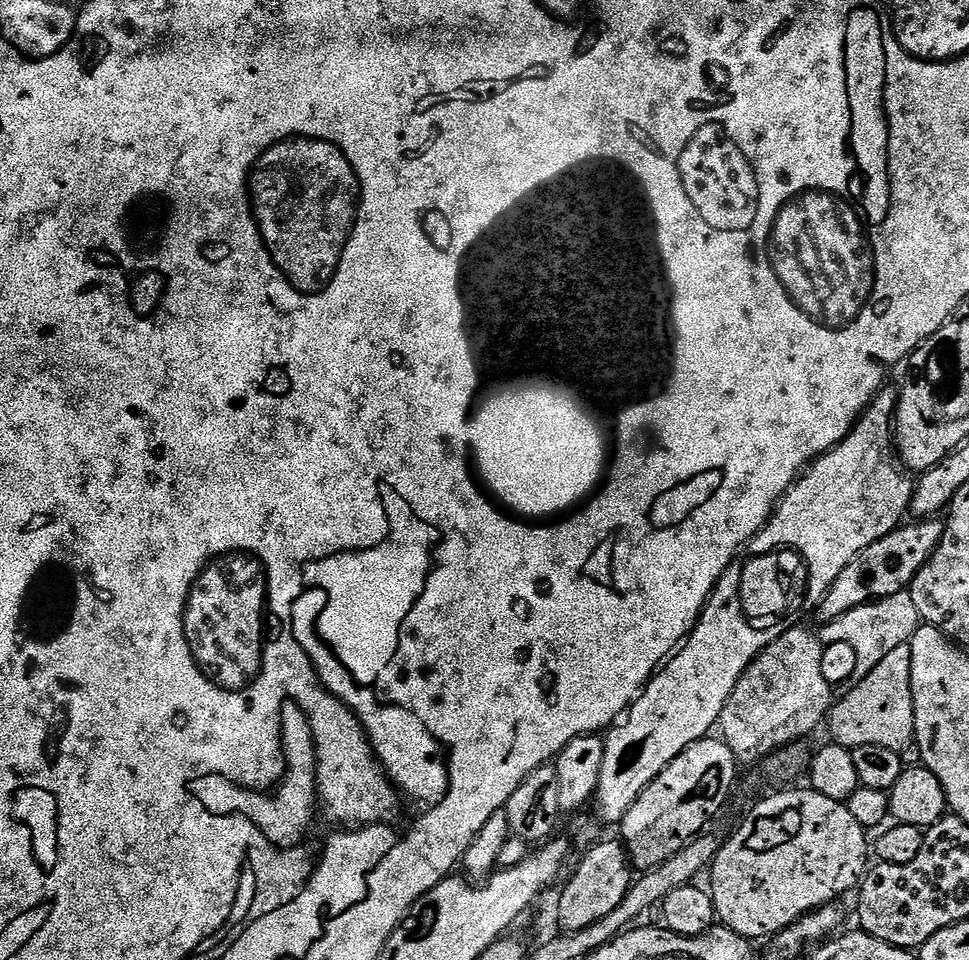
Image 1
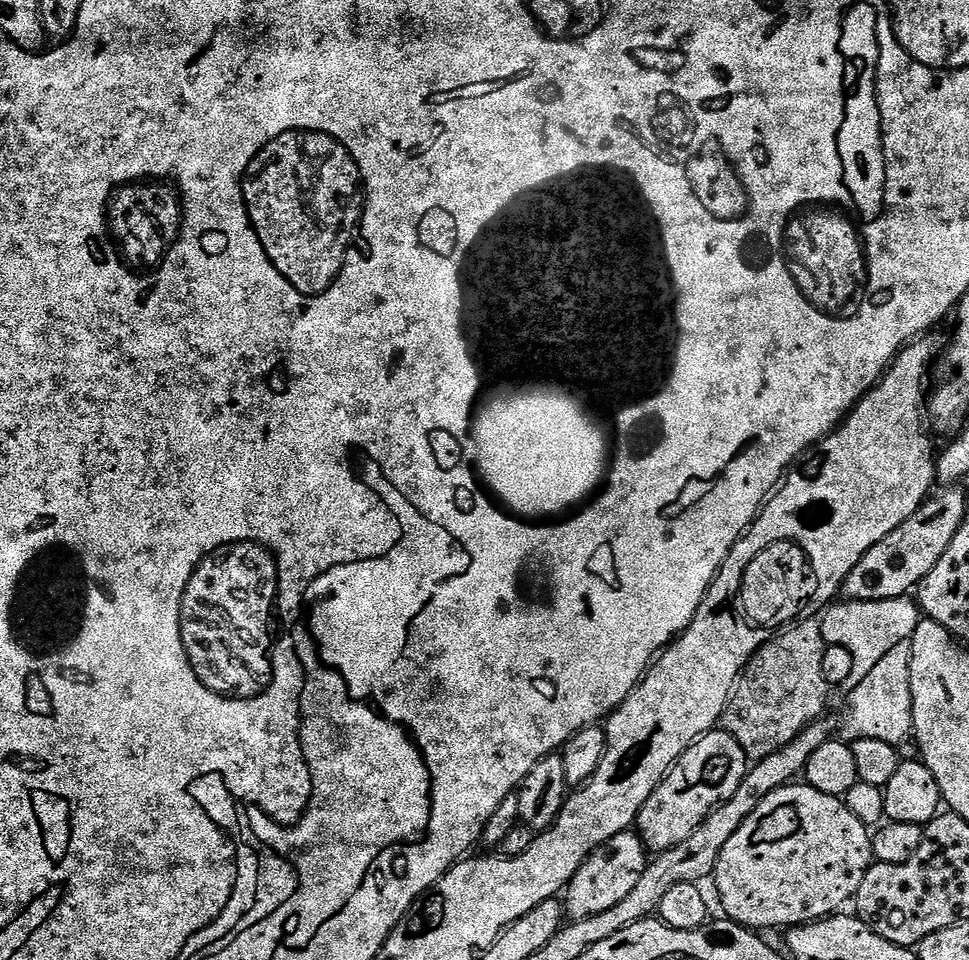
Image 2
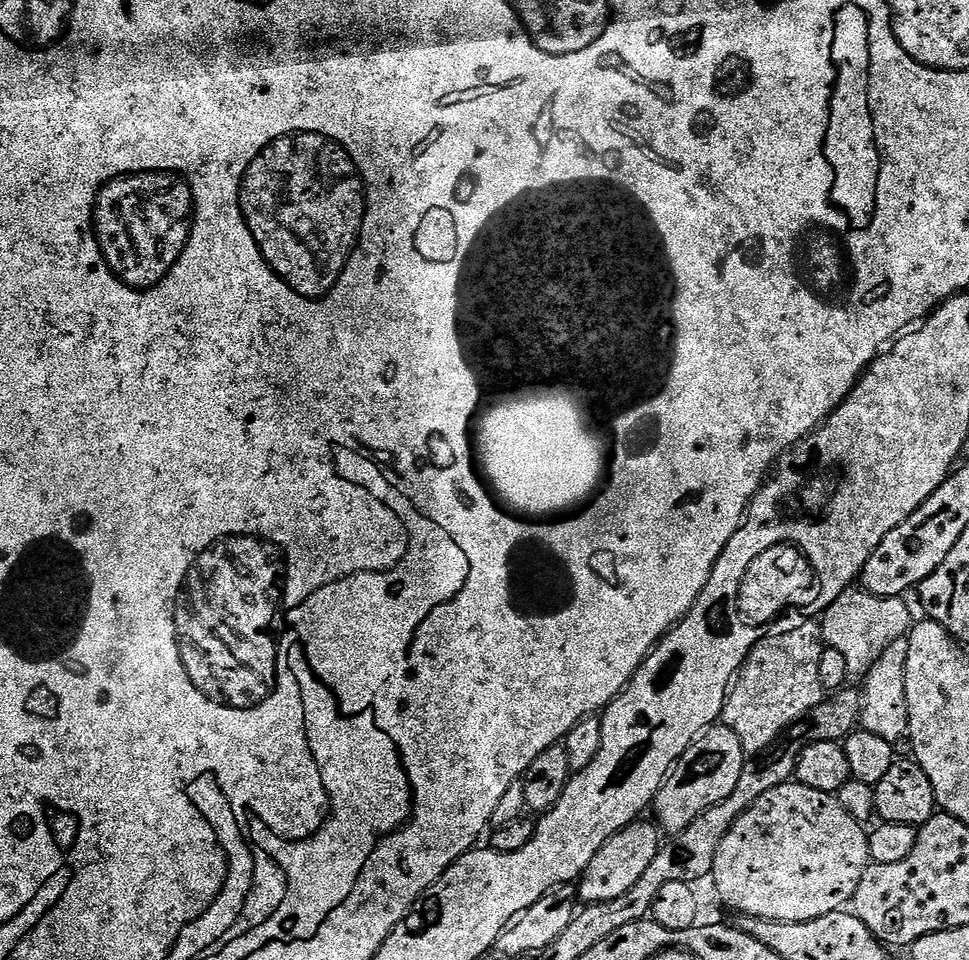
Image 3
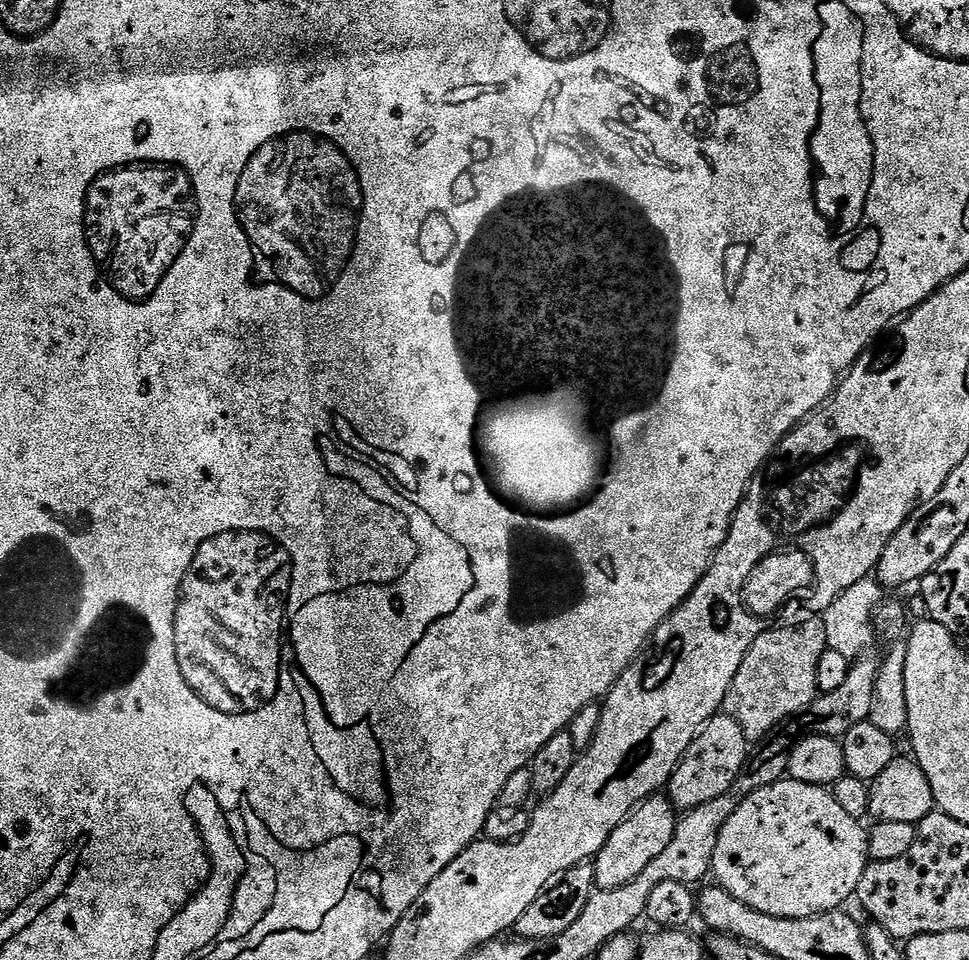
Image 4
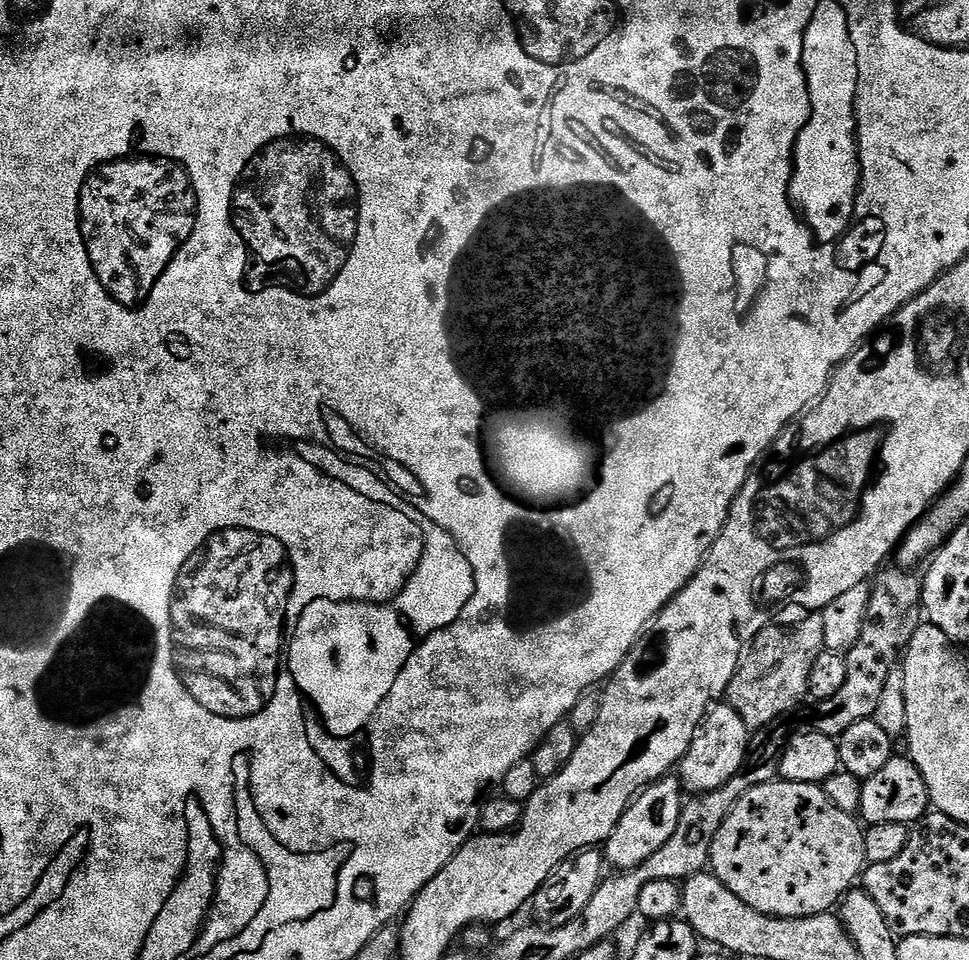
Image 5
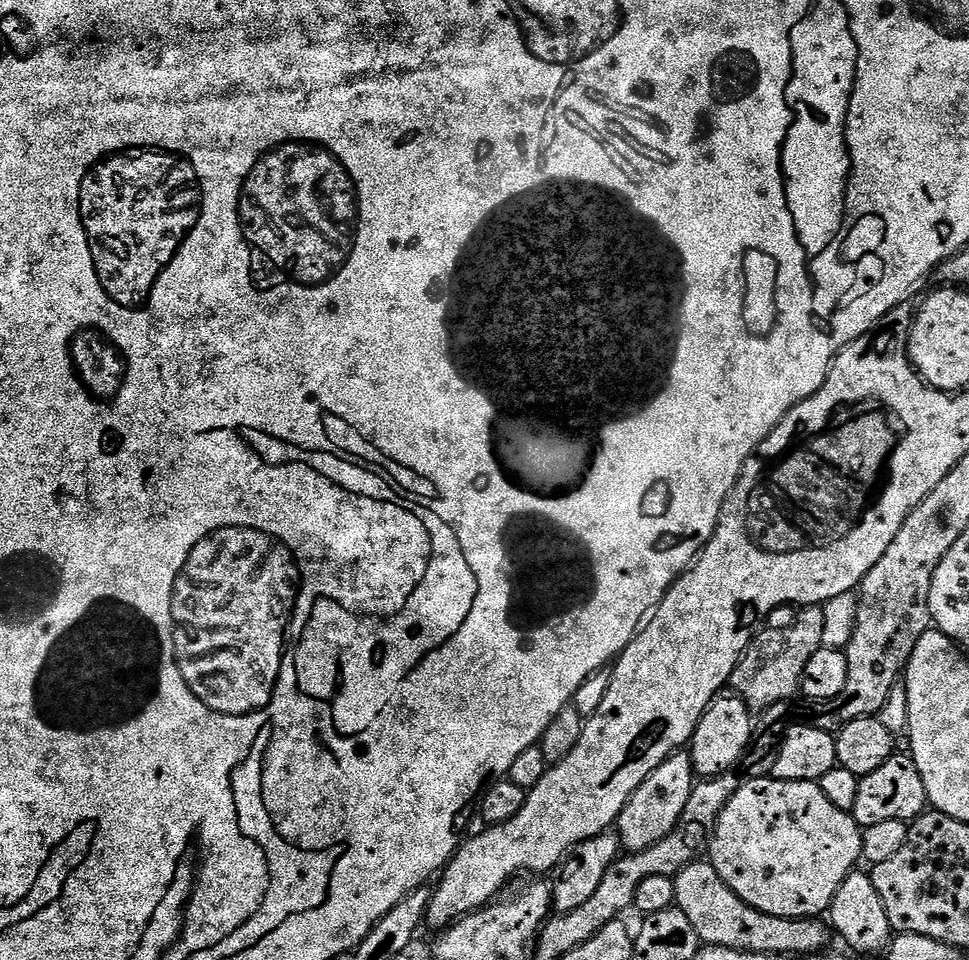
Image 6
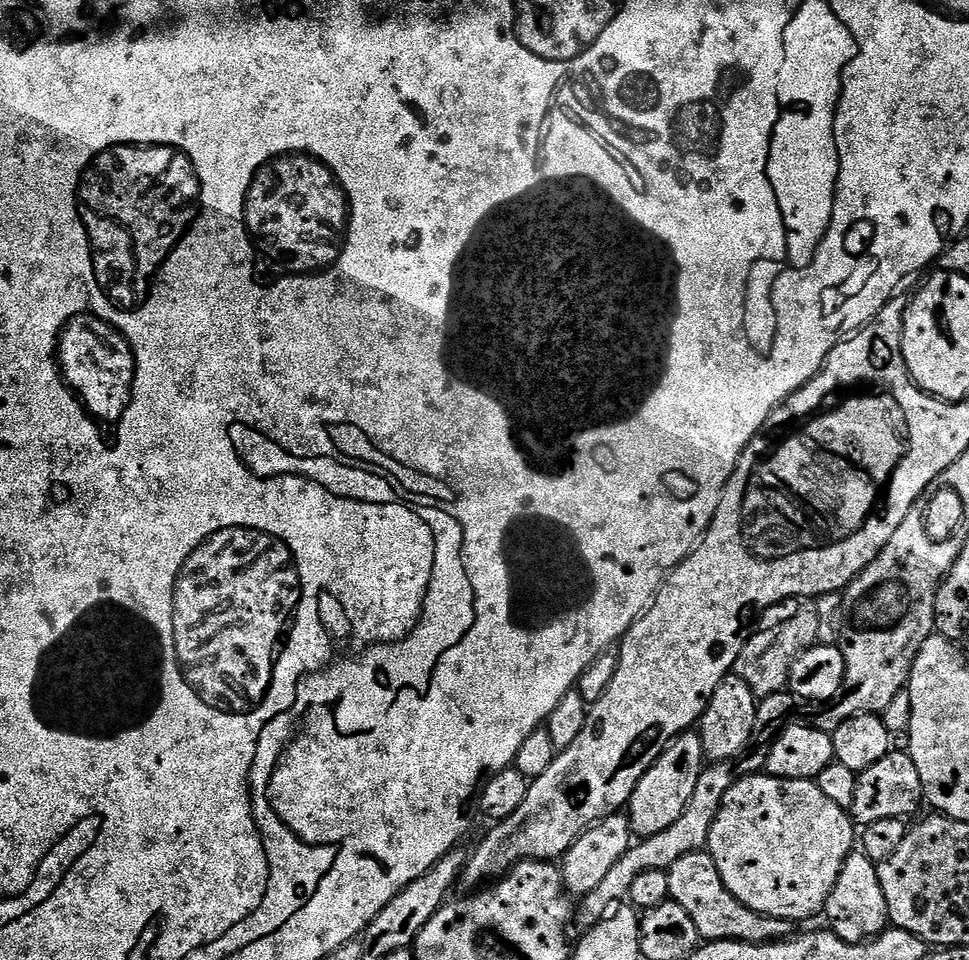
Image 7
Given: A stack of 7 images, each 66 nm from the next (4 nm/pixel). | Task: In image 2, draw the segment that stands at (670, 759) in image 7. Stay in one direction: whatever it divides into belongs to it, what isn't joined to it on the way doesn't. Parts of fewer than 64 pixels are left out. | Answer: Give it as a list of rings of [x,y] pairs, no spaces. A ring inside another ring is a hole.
[[[629,830],[614,834],[600,848],[595,848],[588,856],[578,874],[568,883],[562,896],[562,903],[569,921],[582,918],[594,918],[594,914],[603,914],[610,910],[638,886],[638,878],[647,870],[650,863],[650,853],[644,847],[643,840],[635,831]]]

